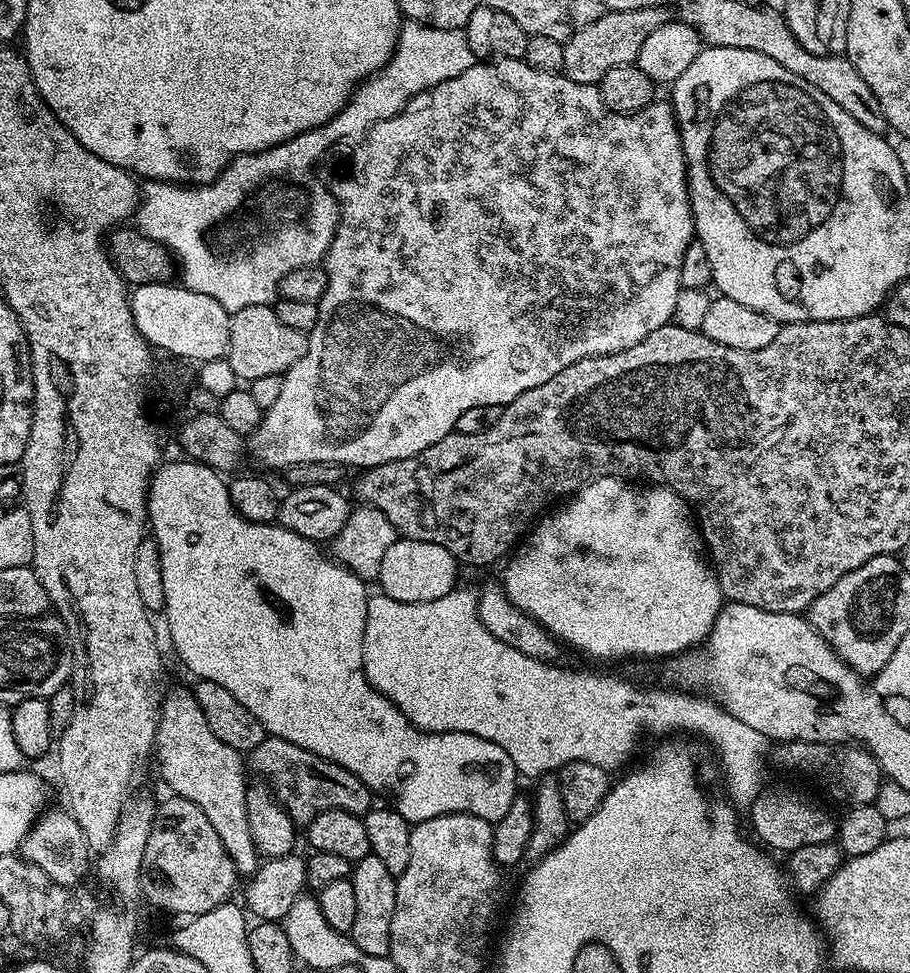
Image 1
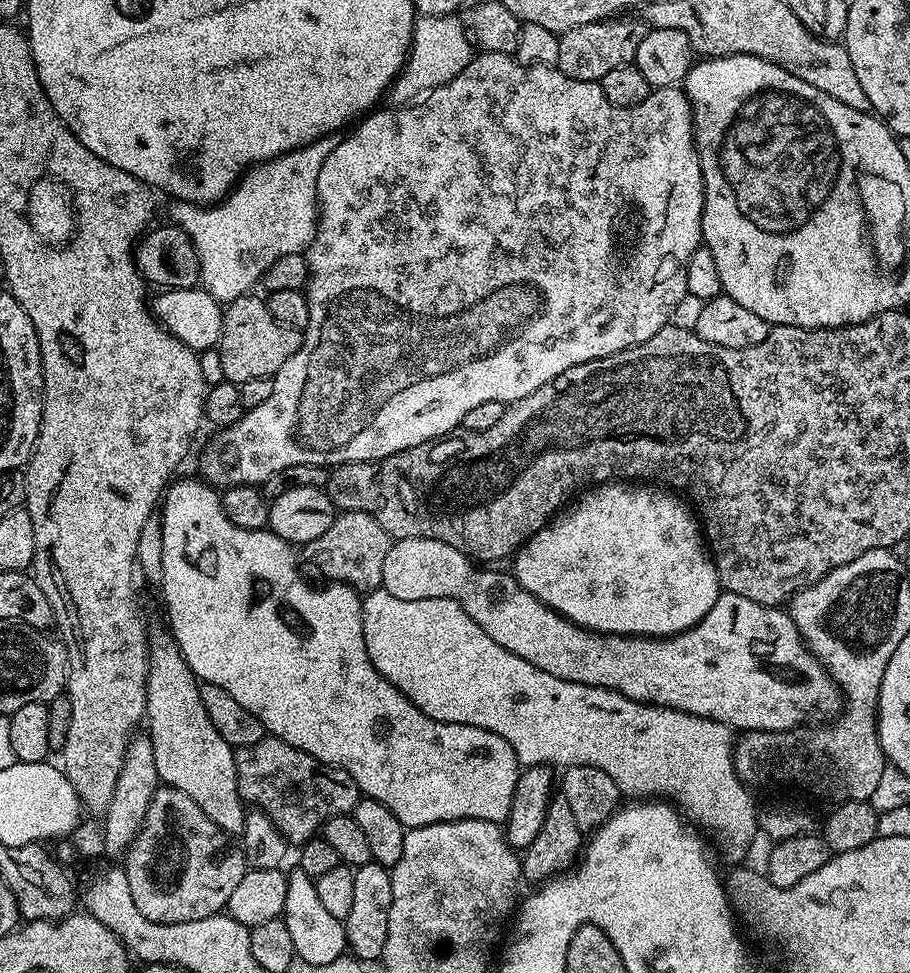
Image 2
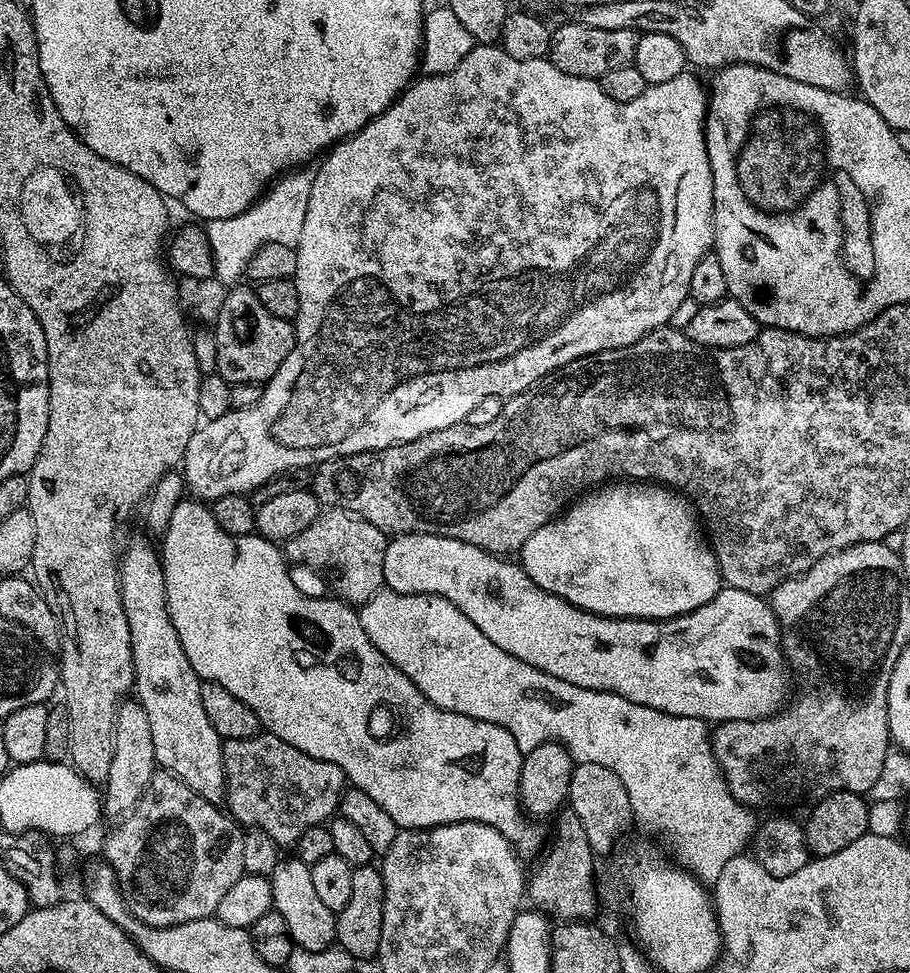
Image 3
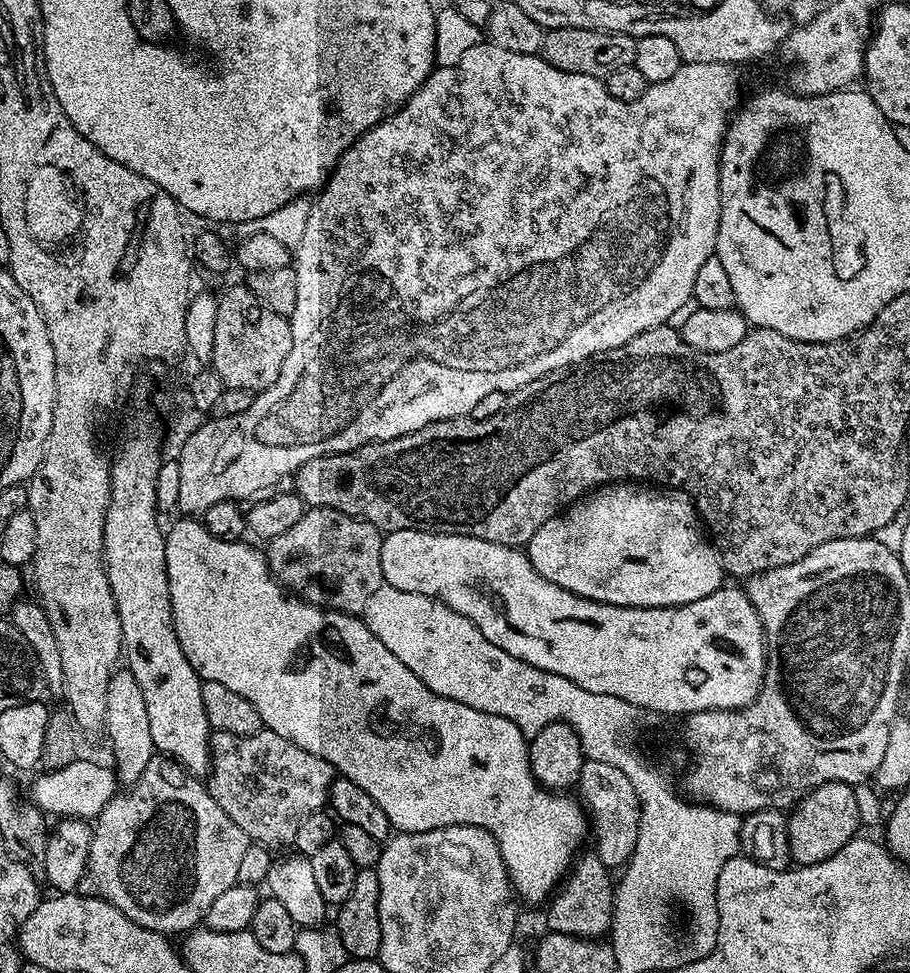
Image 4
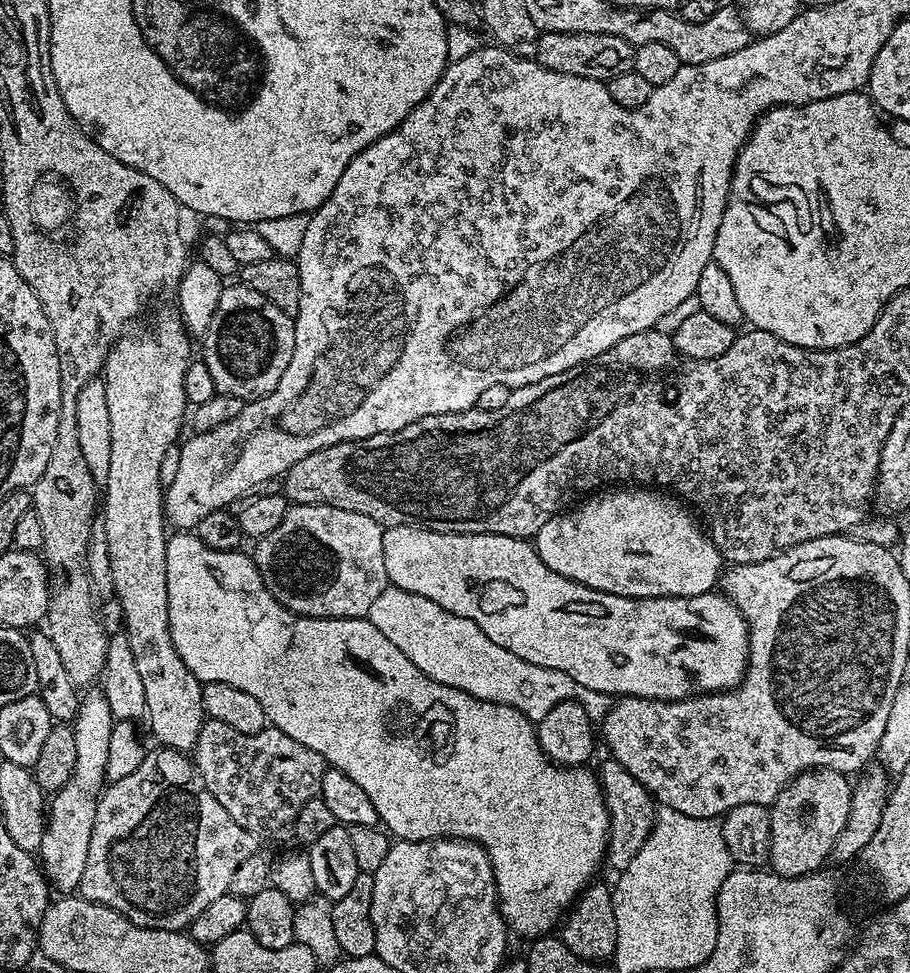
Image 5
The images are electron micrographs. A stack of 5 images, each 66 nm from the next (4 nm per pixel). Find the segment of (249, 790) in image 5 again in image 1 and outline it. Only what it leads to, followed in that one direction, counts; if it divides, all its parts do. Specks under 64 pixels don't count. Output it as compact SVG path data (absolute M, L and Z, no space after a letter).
M268 736L263 740L263 742L261 742L261 744L259 744L258 746L254 746L254 750L247 753L246 764L247 767L251 769L251 771L253 768L253 770L256 771L258 775L260 775L257 777L259 777L259 779L263 781L263 783L267 784L268 787L272 789L272 793L274 793L277 800L279 800L280 805L282 805L282 807L287 810L292 821L294 821L298 826L307 826L308 823L310 823L310 821L314 819L314 817L316 817L318 814L322 814L326 810L346 810L350 814L354 814L355 816L363 818L368 812L368 809L373 807L374 804L373 792L371 792L368 787L366 787L366 785L357 778L357 776L355 776L354 774L350 774L350 770L346 770L340 764L330 762L329 760L327 760L326 758L322 758L318 754L310 754L310 750L302 750L302 746L294 746L294 742L286 742L280 736Z

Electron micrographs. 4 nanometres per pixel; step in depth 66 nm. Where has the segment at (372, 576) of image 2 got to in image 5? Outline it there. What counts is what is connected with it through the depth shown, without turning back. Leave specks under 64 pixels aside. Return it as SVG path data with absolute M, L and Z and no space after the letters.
M292 504L282 522L278 522L270 534L255 541L256 568L266 590L270 590L280 605L296 615L323 620L359 620L367 617L370 606L374 606L374 598L389 587L386 558L382 554L384 529L384 525L374 522L374 518L354 514L354 510L338 510L338 506L325 504Z

